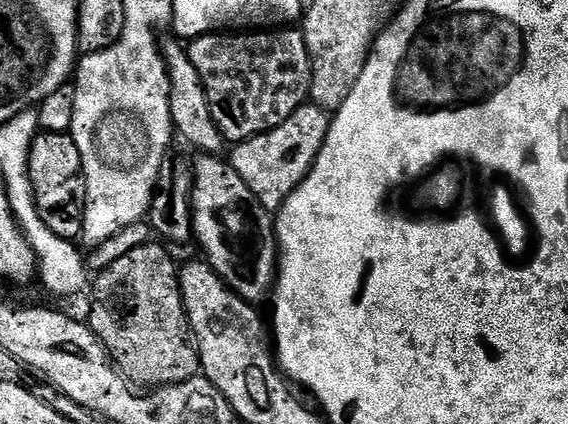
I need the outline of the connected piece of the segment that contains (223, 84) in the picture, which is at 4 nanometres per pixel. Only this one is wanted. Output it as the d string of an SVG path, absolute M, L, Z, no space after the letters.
M272 28L267 32L213 32L204 34L200 38L193 38L187 43L188 59L198 68L198 76L202 76L202 84L206 88L206 100L210 104L210 116L214 116L214 124L222 132L225 143L235 144L245 142L262 132L270 132L278 128L295 110L309 101L312 92L312 57L306 48L303 33L296 28Z

